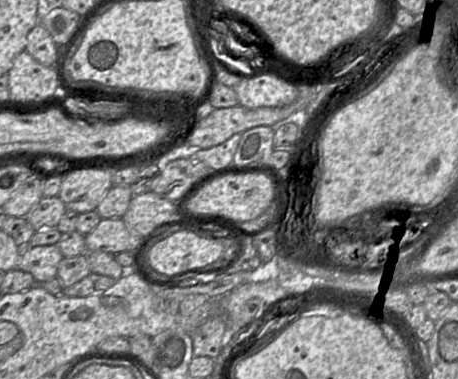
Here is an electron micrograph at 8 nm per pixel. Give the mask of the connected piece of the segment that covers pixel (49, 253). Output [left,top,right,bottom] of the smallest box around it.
[17,245,64,284]

